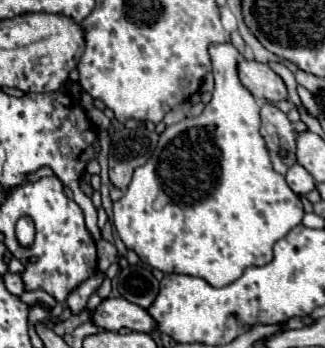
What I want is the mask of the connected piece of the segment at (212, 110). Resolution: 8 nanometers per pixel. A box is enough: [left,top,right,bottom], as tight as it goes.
[113,42,303,288]

